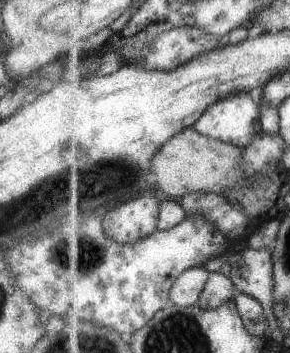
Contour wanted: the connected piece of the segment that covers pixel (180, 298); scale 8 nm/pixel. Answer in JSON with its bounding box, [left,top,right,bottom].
[170,266,211,306]

